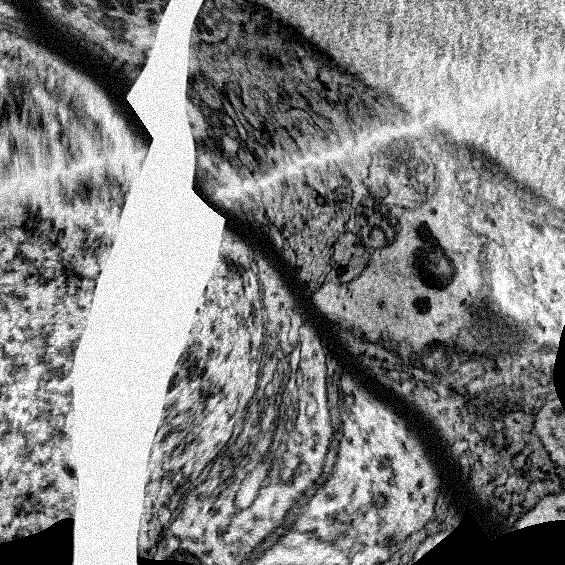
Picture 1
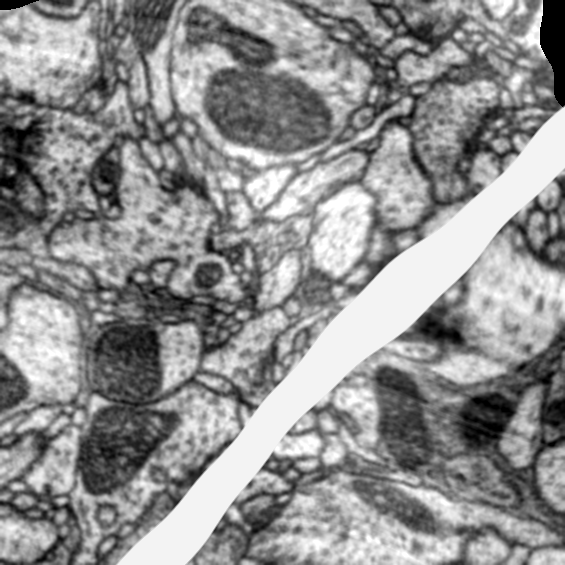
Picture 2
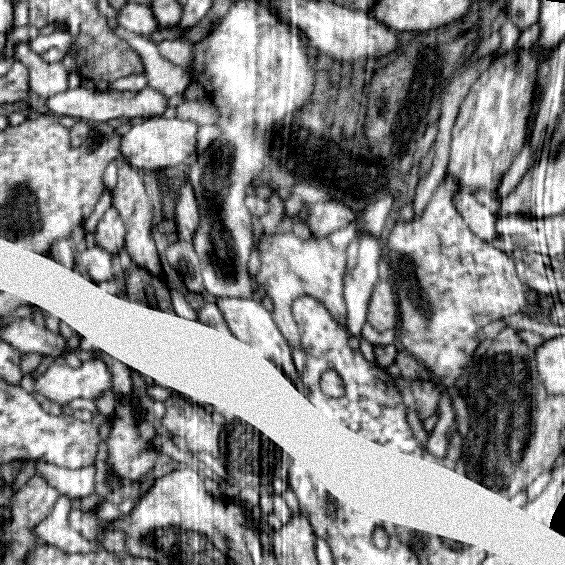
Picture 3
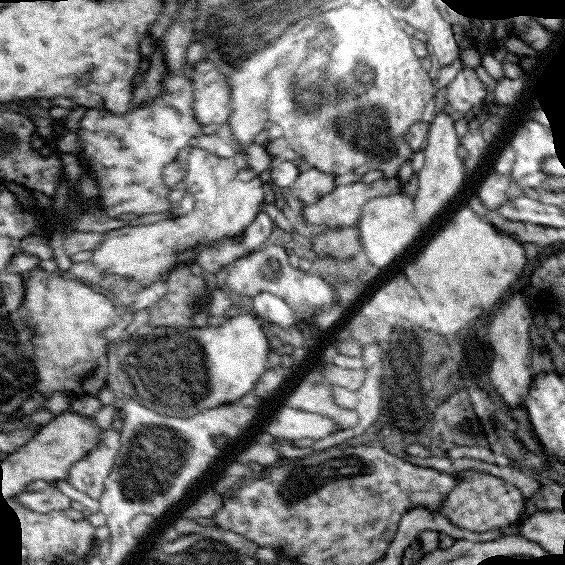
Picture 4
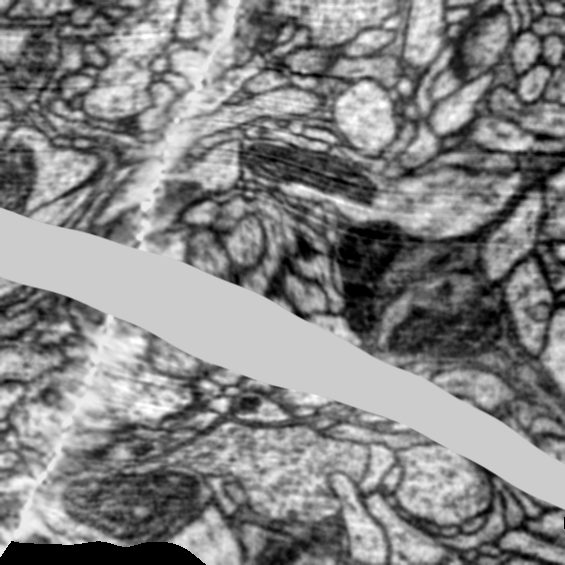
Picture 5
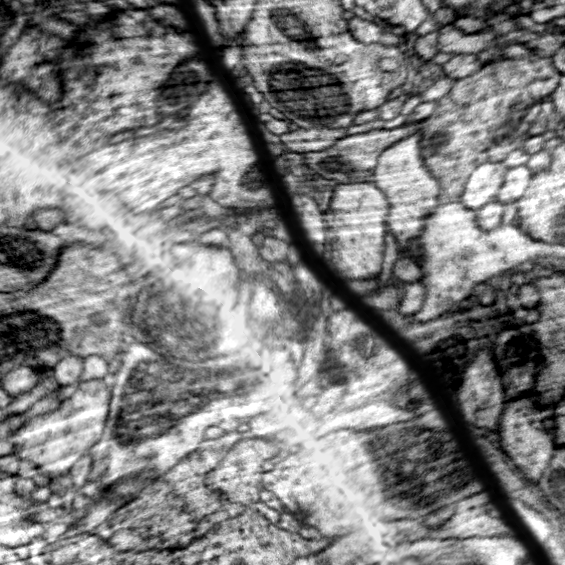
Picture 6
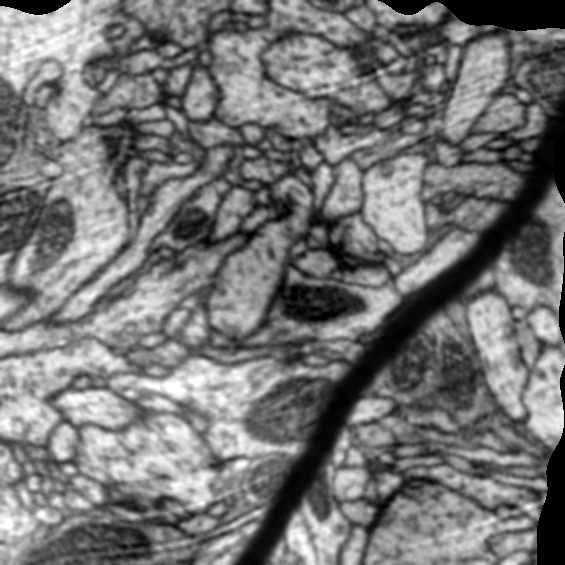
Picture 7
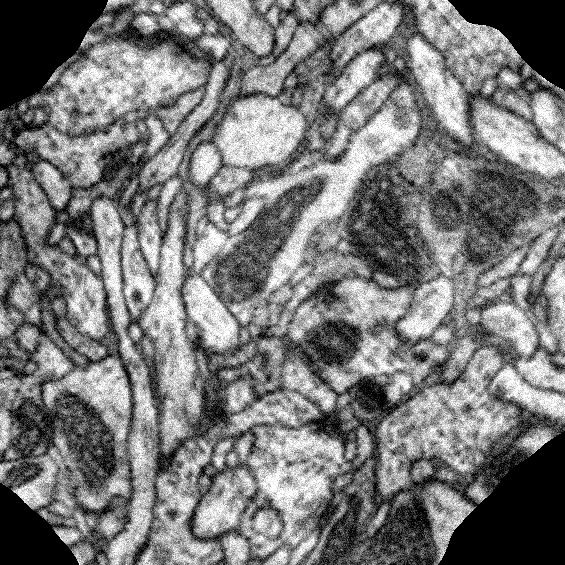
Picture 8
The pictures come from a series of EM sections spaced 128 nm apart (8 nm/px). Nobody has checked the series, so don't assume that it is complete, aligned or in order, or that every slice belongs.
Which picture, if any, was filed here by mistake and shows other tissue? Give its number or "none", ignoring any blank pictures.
1

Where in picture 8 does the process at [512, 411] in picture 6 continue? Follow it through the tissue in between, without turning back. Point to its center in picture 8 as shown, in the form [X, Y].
[515, 138]

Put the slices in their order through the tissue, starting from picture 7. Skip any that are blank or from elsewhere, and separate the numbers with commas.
7, 8, 5, 3, 4, 2, 6

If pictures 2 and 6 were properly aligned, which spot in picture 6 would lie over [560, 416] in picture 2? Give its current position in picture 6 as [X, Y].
[522, 351]

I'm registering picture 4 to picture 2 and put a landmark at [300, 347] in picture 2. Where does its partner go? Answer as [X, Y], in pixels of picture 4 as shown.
[357, 357]

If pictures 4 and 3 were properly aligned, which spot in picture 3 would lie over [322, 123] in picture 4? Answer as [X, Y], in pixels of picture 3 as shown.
[46, 210]

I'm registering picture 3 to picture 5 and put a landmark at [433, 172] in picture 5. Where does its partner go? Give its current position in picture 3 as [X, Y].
[214, 83]

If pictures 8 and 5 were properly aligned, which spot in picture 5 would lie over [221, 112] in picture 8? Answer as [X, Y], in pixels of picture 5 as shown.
[350, 66]

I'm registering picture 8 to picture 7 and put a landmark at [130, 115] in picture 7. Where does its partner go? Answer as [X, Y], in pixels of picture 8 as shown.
[30, 263]

